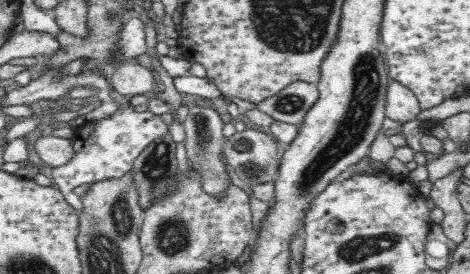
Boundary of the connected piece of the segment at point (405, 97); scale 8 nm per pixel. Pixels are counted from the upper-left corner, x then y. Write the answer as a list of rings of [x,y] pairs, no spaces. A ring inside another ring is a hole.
[[[391,79],[386,93],[386,117],[405,124],[416,120],[421,112],[413,92],[402,86],[401,82]]]

